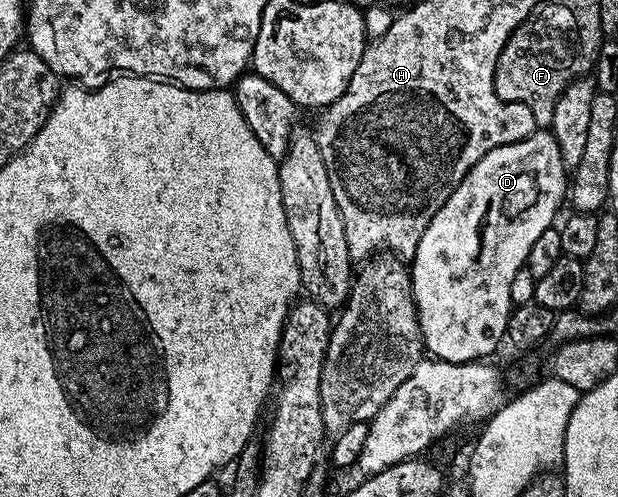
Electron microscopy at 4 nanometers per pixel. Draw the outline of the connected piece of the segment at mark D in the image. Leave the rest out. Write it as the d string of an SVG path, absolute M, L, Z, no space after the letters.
M535 129L532 134L520 141L492 149L487 155L480 157L480 161L476 161L473 169L466 174L464 181L460 181L460 185L456 185L456 189L450 194L448 201L444 201L444 205L440 205L436 217L432 217L428 229L424 229L424 237L420 237L420 245L408 267L410 281L414 288L414 304L418 307L418 324L422 330L422 341L425 350L433 358L443 363L482 361L490 357L490 354L497 349L498 342L503 342L508 317L512 310L510 290L514 287L514 278L517 277L518 271L520 275L520 272L525 268L528 249L532 249L532 245L539 239L540 233L544 233L544 229L555 226L556 220L559 218L558 206L564 203L567 195L568 170L561 159L560 146L557 144L556 137L546 129Z

